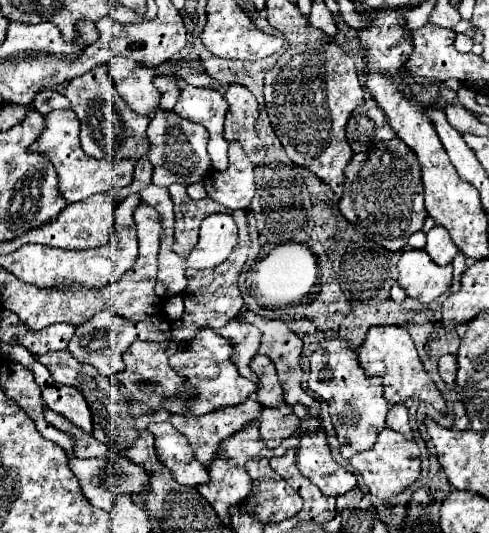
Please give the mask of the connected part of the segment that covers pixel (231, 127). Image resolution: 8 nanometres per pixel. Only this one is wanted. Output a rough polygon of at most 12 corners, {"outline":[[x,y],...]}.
{"outline":[[240,84],[224,92],[224,138],[240,142],[250,162],[266,150],[256,134],[258,102]]}

